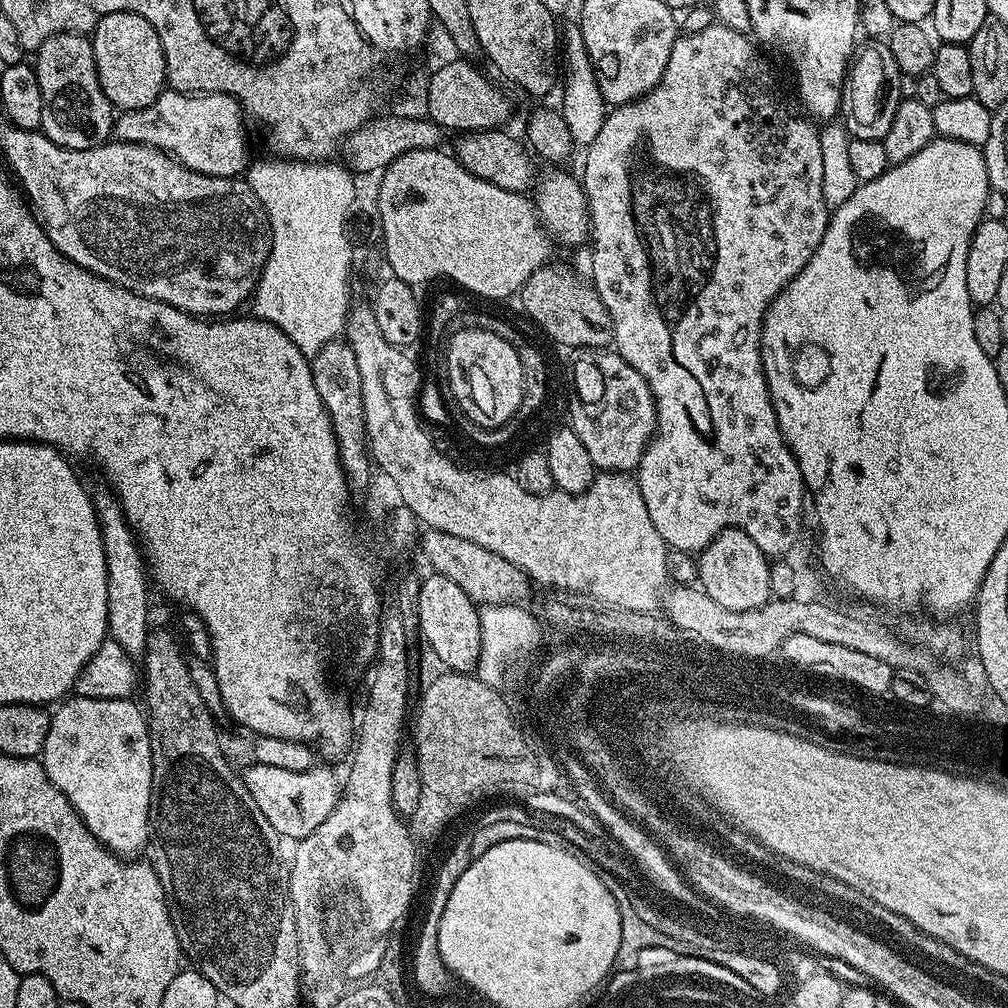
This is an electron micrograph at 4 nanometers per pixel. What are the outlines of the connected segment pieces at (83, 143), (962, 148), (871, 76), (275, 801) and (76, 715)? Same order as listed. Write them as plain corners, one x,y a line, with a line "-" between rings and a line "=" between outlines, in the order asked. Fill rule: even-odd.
63,32
54,34
54,38
46,38
46,42
34,53
34,67
38,74
38,86
42,86
42,102
44,103
40,128
50,142
62,148
82,151
98,147
113,135
114,109
100,85
92,41
87,35
79,32
=
932,139
918,150
918,154
906,158
901,164
892,164
878,178
863,181
854,194
831,213
828,228
845,236
848,256
852,256
852,264
856,264
860,272
888,272
906,286
934,278
949,280
956,273
958,253
970,250
972,235
985,219
984,207
990,197
983,151
966,141
=
866,42
855,49
848,65
848,75
844,78
844,89
840,99
839,115
848,129
849,137
857,140
883,140
889,136
892,125
891,115
884,113
884,99
899,86
902,73
894,54
890,54
887,43
-
864,44
864,45
863,45
-
844,116
844,117
843,117
=
249,763
248,773
243,773
242,779
250,790
250,798
258,805
258,810
266,814
266,819
281,834
288,834
291,838
304,839
312,831
318,829
322,822
326,821
334,810
336,803
341,798
342,780
336,777
328,768
313,766
299,772
298,770
278,770
278,766
266,766
265,764
=
68,698
63,701
51,713
52,721
50,722
50,734
46,734
46,746
42,753
42,763
46,774
50,778
50,782
58,790
62,790
62,794
66,794
66,798
74,806
74,810
82,818
82,822
90,830
90,834
94,834
94,838
98,838
98,842
104,847
109,848
115,856
121,858
132,858
149,847
150,844
150,802
152,801
152,733
148,726
148,718
143,707
140,708
135,704
135,699
127,700
103,700
102,698

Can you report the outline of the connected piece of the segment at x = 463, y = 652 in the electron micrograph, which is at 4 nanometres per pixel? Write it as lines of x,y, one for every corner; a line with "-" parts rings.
428,574
421,582
418,596
420,635
423,643
441,660
445,669
471,673
480,662
480,613
477,605
450,578

